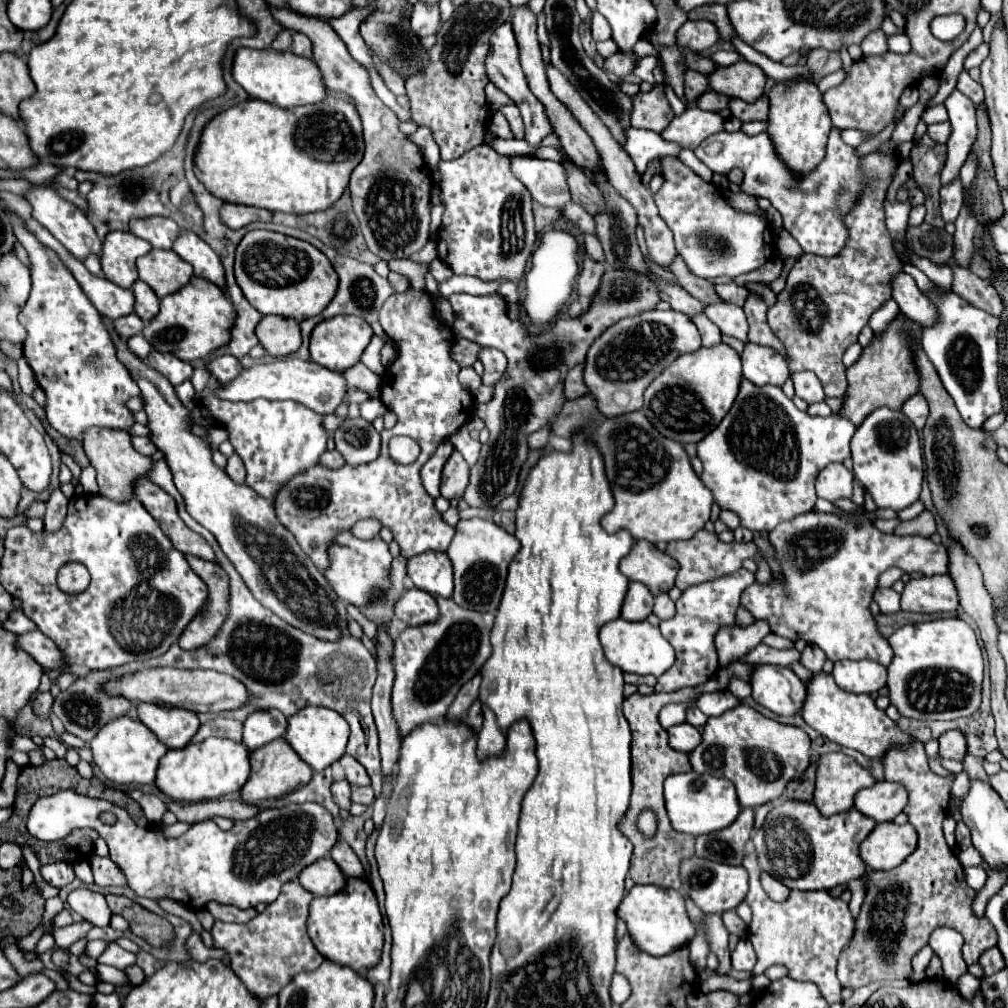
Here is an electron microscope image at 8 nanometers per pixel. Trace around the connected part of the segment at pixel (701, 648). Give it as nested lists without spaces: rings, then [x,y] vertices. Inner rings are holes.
[[[741,568],[729,576],[703,582],[681,594],[681,598],[675,602],[677,606],[675,616],[659,624],[661,634],[671,642],[671,646],[677,652],[677,660],[657,680],[655,692],[675,692],[685,686],[697,686],[717,672],[717,654],[715,654],[715,644],[713,644],[717,628],[735,626],[735,610],[739,608],[739,598],[754,582],[755,574]]]

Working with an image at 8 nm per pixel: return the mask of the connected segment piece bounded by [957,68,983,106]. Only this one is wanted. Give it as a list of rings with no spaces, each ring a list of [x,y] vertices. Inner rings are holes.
[[[963,68],[963,72],[959,74],[957,78],[957,90],[961,90],[965,96],[969,96],[973,100],[973,104],[981,104],[983,102],[983,90],[981,90],[981,84],[975,82],[969,72]]]

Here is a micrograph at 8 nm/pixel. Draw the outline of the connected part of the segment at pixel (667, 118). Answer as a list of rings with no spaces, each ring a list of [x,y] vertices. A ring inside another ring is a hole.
[[[657,84],[651,92],[639,92],[633,96],[631,124],[635,128],[645,128],[661,134],[671,120],[673,120],[673,112],[667,104],[661,84]]]

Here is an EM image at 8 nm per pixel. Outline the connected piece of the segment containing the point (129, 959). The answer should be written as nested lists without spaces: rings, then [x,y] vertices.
[[[109,944],[109,948],[99,956],[97,960],[99,964],[109,964],[109,966],[115,966],[119,970],[127,970],[129,966],[133,966],[137,962],[137,956],[119,948],[117,944]]]

